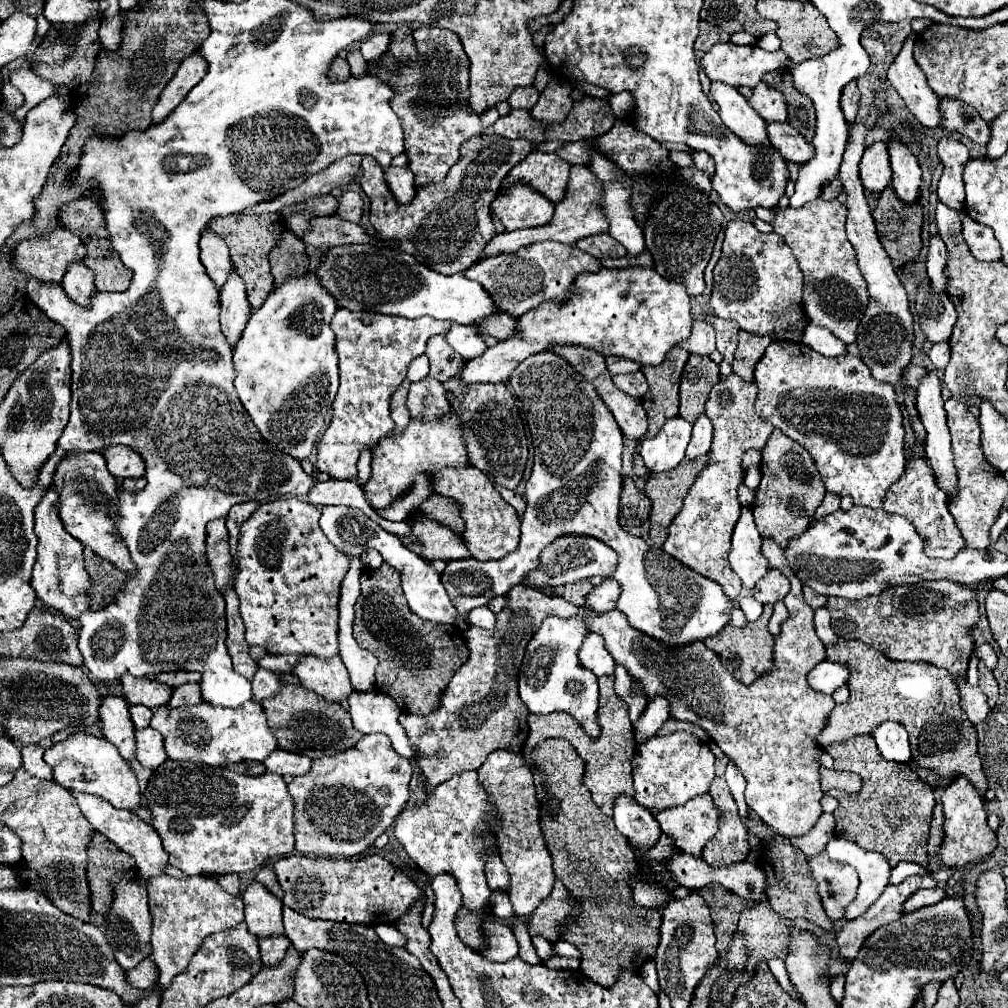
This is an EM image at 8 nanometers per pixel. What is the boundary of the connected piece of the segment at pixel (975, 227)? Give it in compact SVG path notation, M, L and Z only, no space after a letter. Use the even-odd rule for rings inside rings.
M963 215L961 225L963 225L963 237L965 237L965 241L967 241L967 245L969 245L975 259L987 261L987 263L1001 259L999 241L995 239L995 235L989 227L973 221L967 215Z

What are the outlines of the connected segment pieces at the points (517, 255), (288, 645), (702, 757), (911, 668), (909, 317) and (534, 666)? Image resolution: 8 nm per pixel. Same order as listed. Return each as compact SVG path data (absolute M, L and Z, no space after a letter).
M543 241L543 243L531 243L525 245L523 249L515 251L515 253L499 253L499 257L487 257L487 261L479 261L475 265L471 265L471 269L465 271L465 277L469 277L471 281L479 281L483 285L483 289L487 289L487 293L491 293L491 297L495 297L495 301L499 301L499 305L503 305L503 311L519 317L531 309L537 309L543 301L555 301L555 303L567 303L573 295L573 285L575 285L575 277L579 277L581 273L597 273L601 269L601 261L595 259L593 255L581 251L575 245L563 245L557 241Z
M297 497L277 499L261 505L249 519L243 523L243 533L239 533L237 545L237 575L235 591L239 595L239 613L247 627L245 641L249 645L259 645L273 655L289 653L311 653L315 657L329 659L339 653L337 649L337 603L339 587L349 569L349 559L329 543L319 527L321 511L311 503L305 503Z
M671 733L665 737L651 737L643 745L637 745L633 761L633 785L635 801L645 807L651 815L685 805L693 795L707 793L715 777L715 755L709 745L689 733Z
M839 639L837 645L827 649L827 659L839 661L851 669L851 677L847 679L851 697L843 705L835 705L829 713L827 725L817 735L821 747L841 743L861 733L871 733L877 725L891 719L907 729L911 755L921 767L933 769L943 779L959 773L967 777L985 799L987 779L977 753L977 731L959 707L959 693L947 669L935 667L927 661L891 661L863 641L845 639Z
M853 123L849 127L849 141L847 149L843 153L843 163L839 171L839 181L845 187L847 193L847 239L857 251L859 259L859 269L867 281L869 287L869 305L863 313L863 321L859 321L859 333L857 333L857 349L859 357L863 359L865 365L869 365L871 375L877 381L893 385L893 389L905 389L903 387L903 371L913 359L913 313L909 309L909 299L907 293L895 273L895 267L891 265L891 259L887 257L883 245L879 243L877 231L875 231L875 221L871 217L869 205L863 195L863 185L859 179L859 161L865 149L865 125Z
M547 617L535 637L531 637L525 659L519 669L519 697L527 705L531 713L551 713L565 711L575 717L575 721L583 727L583 731L595 739L601 729L597 725L597 709L599 709L599 687L597 677L589 669L579 665L579 645L583 637L587 637L587 621L583 617Z

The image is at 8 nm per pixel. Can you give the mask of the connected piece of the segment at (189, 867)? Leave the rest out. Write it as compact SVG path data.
M167 759L149 779L145 805L153 813L153 827L163 839L169 863L187 875L245 873L263 865L267 859L293 853L293 801L287 793L287 783L275 773L249 777L233 773L227 767Z

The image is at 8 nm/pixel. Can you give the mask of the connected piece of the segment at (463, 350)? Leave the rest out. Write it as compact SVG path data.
M453 325L447 333L447 341L467 361L483 355L487 349L487 343L471 325Z

